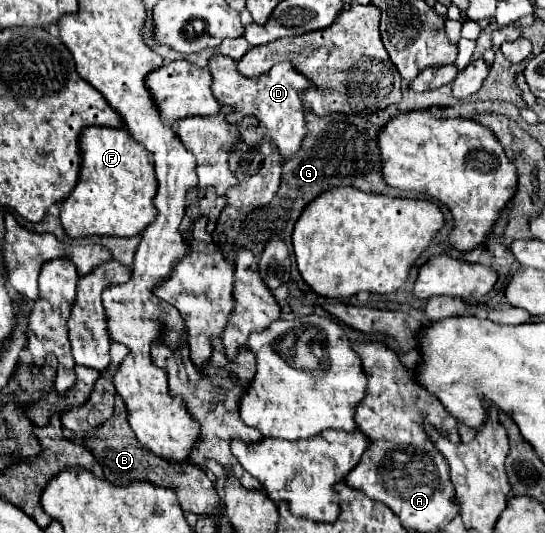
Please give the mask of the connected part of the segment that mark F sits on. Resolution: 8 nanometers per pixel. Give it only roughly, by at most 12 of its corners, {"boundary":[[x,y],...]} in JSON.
{"boundary":[[125,127],[81,133],[69,237],[155,221],[151,153]]}

